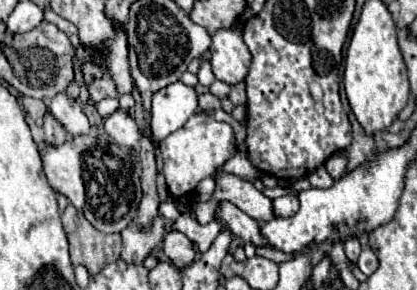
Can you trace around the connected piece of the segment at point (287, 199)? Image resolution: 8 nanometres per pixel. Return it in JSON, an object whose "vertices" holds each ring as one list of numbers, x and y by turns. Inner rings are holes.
{"vertices":[[289,193,285,197,279,197,273,201,273,207,275,207,275,215,277,217,291,217,297,213,299,209,299,199,295,193]]}

